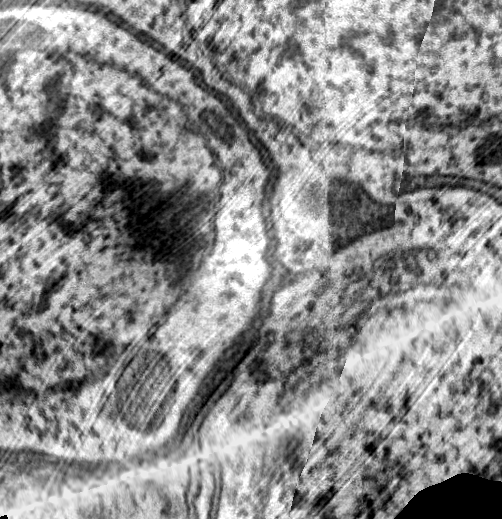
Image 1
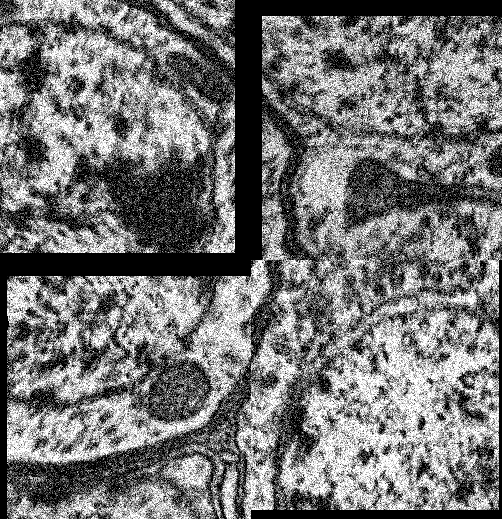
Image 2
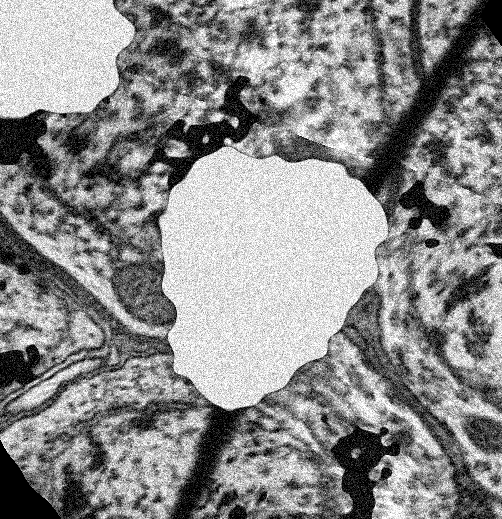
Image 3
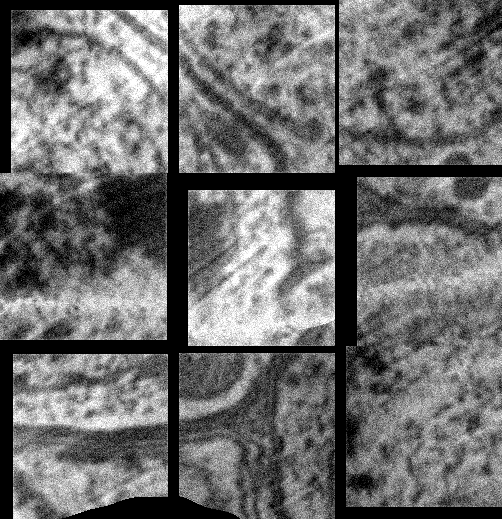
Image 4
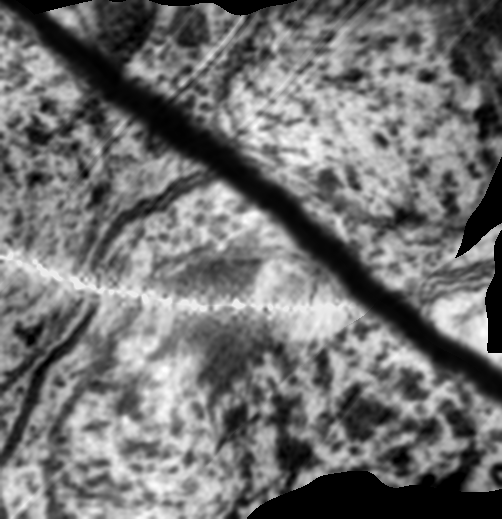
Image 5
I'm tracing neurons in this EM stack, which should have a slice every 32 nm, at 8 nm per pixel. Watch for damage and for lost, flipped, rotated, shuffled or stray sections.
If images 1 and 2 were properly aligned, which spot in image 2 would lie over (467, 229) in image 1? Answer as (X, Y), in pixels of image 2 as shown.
(488, 249)

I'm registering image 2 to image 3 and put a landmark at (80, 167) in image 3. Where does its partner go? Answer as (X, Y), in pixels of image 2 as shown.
(75, 370)

